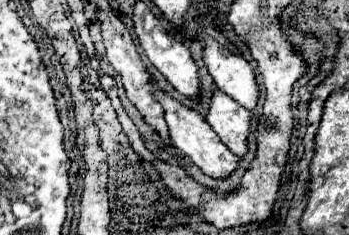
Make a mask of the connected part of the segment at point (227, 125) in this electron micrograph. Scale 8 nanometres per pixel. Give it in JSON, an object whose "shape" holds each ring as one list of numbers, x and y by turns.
{"shape":[[215,89,207,111,207,121,229,151,233,151,237,157,245,155,245,139,251,125,251,113,245,107,235,103,233,97,225,95,221,89]]}

